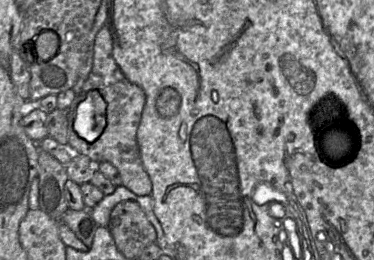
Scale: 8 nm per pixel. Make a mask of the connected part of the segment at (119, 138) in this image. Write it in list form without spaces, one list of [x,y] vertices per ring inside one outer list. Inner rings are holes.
[[[103,26],[93,47],[93,66],[80,93],[68,110],[68,145],[75,155],[88,157],[94,164],[109,162],[118,170],[122,184],[138,196],[152,194],[152,183],[143,167],[137,142],[146,96],[120,71],[112,55],[110,31]]]

